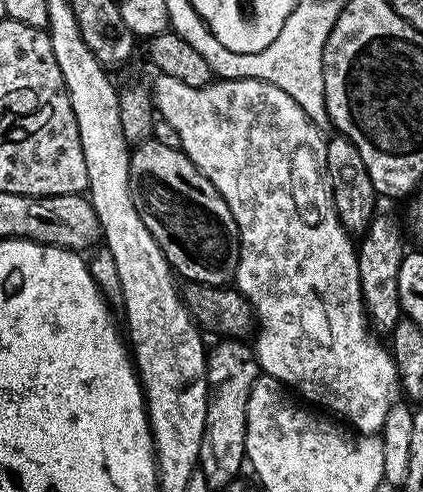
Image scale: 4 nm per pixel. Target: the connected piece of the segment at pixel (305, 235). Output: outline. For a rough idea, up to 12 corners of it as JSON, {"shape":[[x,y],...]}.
{"shape":[[158,74],[157,117],[236,220],[259,371],[377,435],[326,138],[265,78]]}

